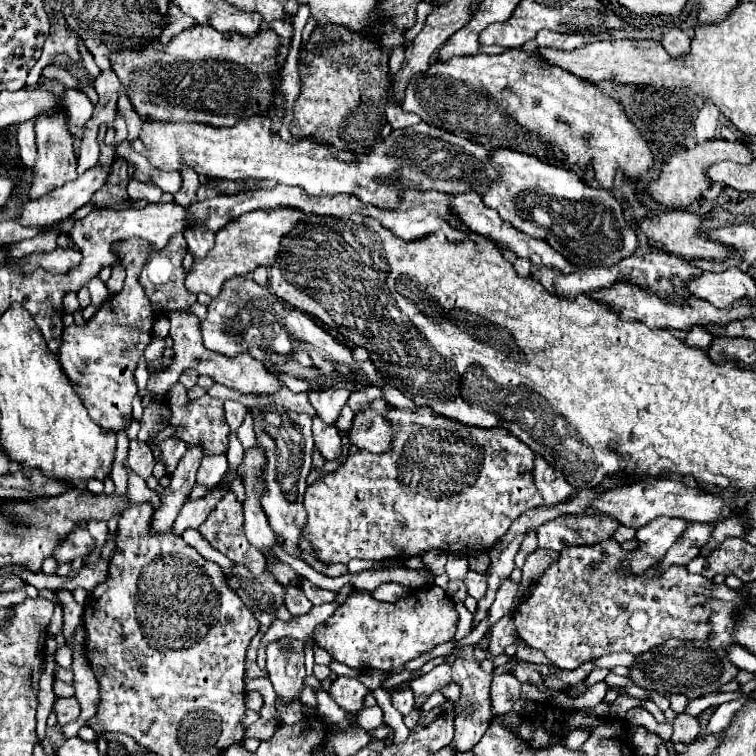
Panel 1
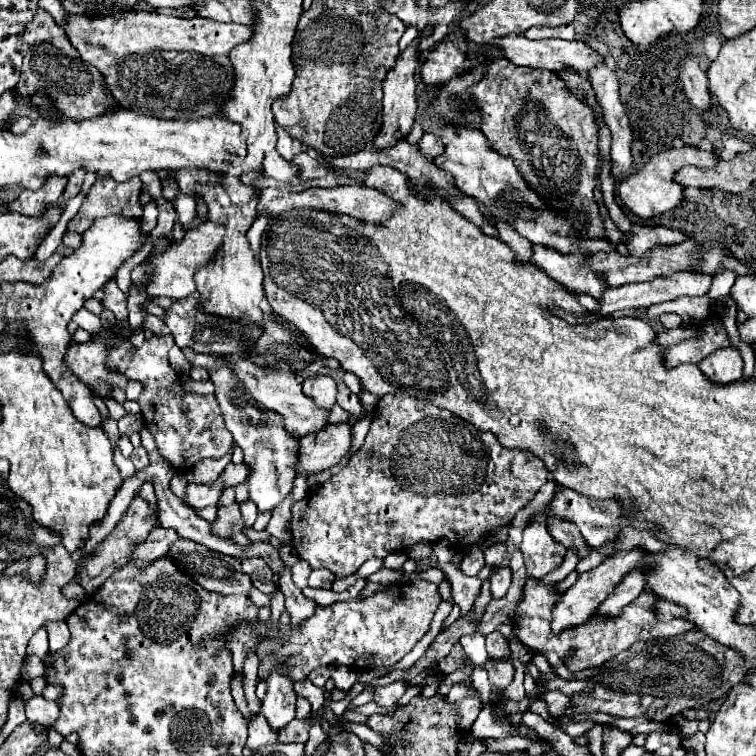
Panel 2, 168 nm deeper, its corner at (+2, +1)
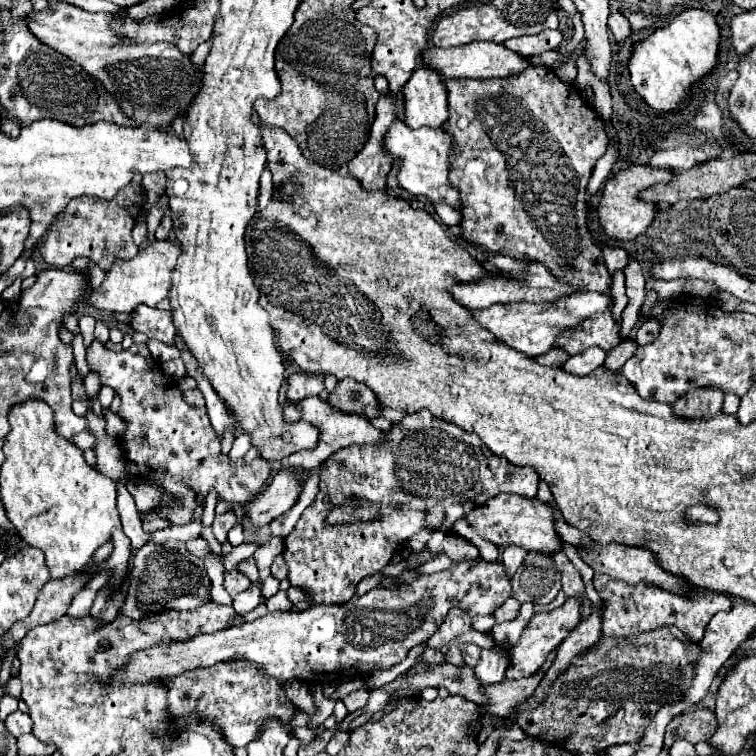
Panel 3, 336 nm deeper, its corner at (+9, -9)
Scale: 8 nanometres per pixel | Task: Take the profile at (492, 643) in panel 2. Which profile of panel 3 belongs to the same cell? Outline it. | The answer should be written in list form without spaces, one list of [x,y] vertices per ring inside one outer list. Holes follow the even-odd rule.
[[[463,644],[459,650],[461,650],[461,656],[463,656],[465,664],[471,666],[471,668],[475,668],[477,662],[479,662],[479,658],[481,658],[481,648],[475,646],[475,644]]]

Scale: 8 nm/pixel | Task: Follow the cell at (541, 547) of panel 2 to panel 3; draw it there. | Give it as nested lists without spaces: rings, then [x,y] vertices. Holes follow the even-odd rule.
[[[509,546],[509,548],[503,550],[501,562],[503,562],[505,572],[507,572],[509,578],[511,578],[513,572],[521,566],[521,560],[523,560],[523,558],[525,558],[525,550],[523,550],[523,548],[513,548],[513,546]]]

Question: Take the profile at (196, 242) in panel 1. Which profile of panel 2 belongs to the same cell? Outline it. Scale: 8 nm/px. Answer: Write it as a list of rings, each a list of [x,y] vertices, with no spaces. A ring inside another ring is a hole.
[[[178,194],[174,200],[174,208],[176,208],[176,220],[184,226],[184,230],[188,230],[194,220],[196,220],[196,202],[192,196],[186,194]]]

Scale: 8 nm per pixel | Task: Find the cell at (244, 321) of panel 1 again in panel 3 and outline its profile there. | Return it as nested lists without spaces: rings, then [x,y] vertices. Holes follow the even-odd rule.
[[[139,304],[133,310],[129,326],[135,332],[143,332],[145,336],[149,336],[153,340],[167,342],[167,344],[173,344],[175,334],[177,334],[175,328],[173,328],[173,318],[171,318],[169,310],[161,312],[157,308],[149,308],[145,304]]]

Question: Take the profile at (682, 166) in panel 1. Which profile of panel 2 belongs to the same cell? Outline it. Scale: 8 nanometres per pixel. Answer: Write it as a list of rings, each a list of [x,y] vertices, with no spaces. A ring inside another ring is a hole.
[[[684,146],[680,150],[672,148],[672,150],[658,152],[656,156],[652,156],[648,160],[648,164],[642,166],[642,170],[638,170],[636,174],[620,180],[620,184],[618,184],[620,202],[624,202],[624,206],[640,218],[652,218],[656,214],[672,210],[684,198],[684,186],[674,180],[676,172],[680,168],[688,166],[688,164],[692,164],[692,166],[716,166],[718,162],[720,162],[720,158],[714,150],[700,150],[696,146]]]

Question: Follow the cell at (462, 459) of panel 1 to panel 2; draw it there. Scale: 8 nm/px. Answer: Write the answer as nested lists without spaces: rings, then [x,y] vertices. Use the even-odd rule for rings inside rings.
[[[410,394],[382,396],[378,406],[374,408],[372,426],[370,426],[360,450],[356,454],[352,454],[348,464],[338,474],[334,474],[330,480],[326,480],[318,490],[310,490],[302,500],[294,502],[294,506],[292,506],[292,526],[290,526],[292,546],[298,552],[298,556],[302,560],[306,560],[312,568],[328,568],[330,572],[336,574],[336,578],[344,578],[348,574],[354,574],[370,558],[384,558],[390,552],[406,550],[414,544],[418,544],[418,542],[432,542],[434,544],[438,540],[448,540],[454,546],[454,550],[468,550],[470,546],[484,540],[484,536],[488,532],[492,532],[496,528],[502,528],[502,526],[508,526],[510,520],[516,516],[516,512],[520,508],[524,508],[546,482],[548,482],[548,470],[536,454],[532,454],[528,450],[502,448],[492,432],[480,432],[470,422],[464,422],[462,418],[454,416],[452,412],[446,412],[446,410],[440,410],[440,408],[428,404],[428,400],[420,400],[420,398],[414,398]]]

